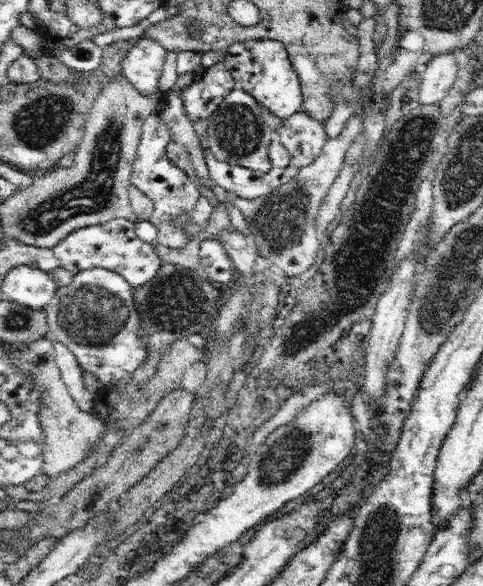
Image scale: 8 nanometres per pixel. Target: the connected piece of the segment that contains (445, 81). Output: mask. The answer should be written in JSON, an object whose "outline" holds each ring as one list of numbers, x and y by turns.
{"outline":[[451,53,434,55,421,69,421,83,418,96,423,105,431,105,434,109,447,94,456,81,457,61]]}

